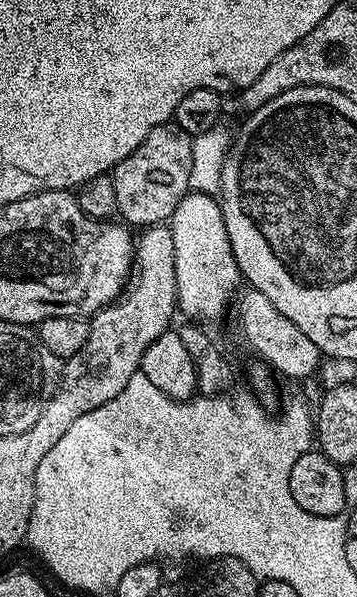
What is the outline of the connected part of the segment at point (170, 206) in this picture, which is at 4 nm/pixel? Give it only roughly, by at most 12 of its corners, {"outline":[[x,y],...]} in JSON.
{"outline":[[174,122],[110,173],[118,215],[170,221],[189,191],[193,138]]}

